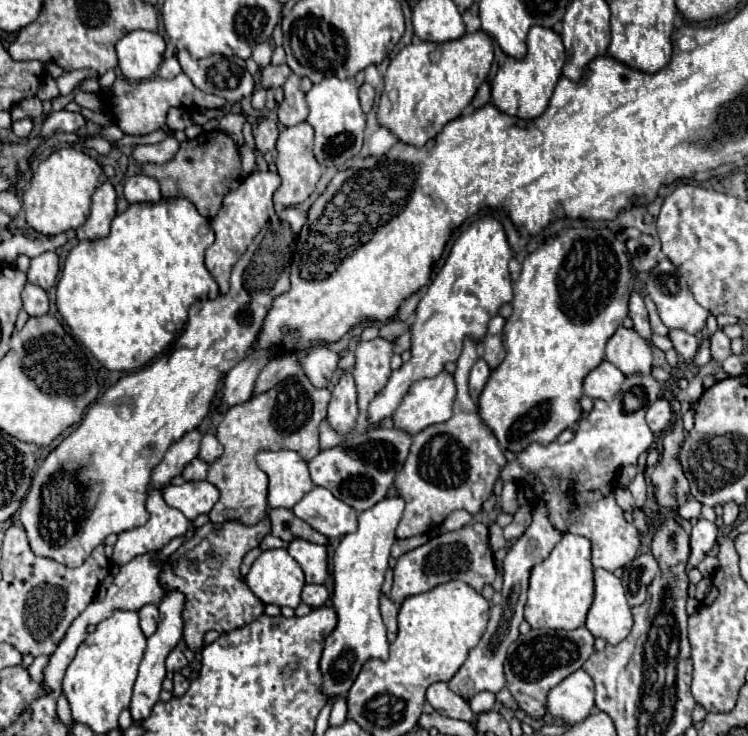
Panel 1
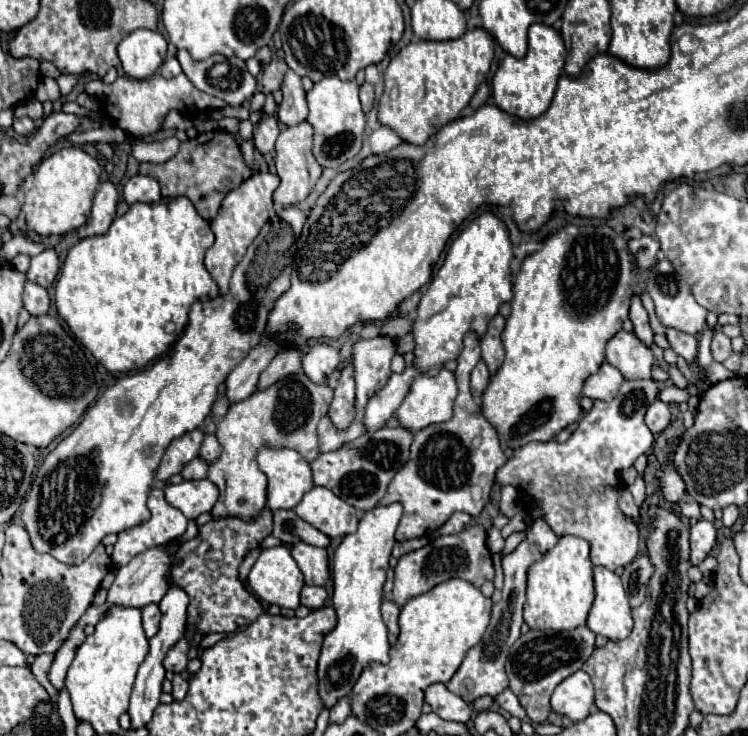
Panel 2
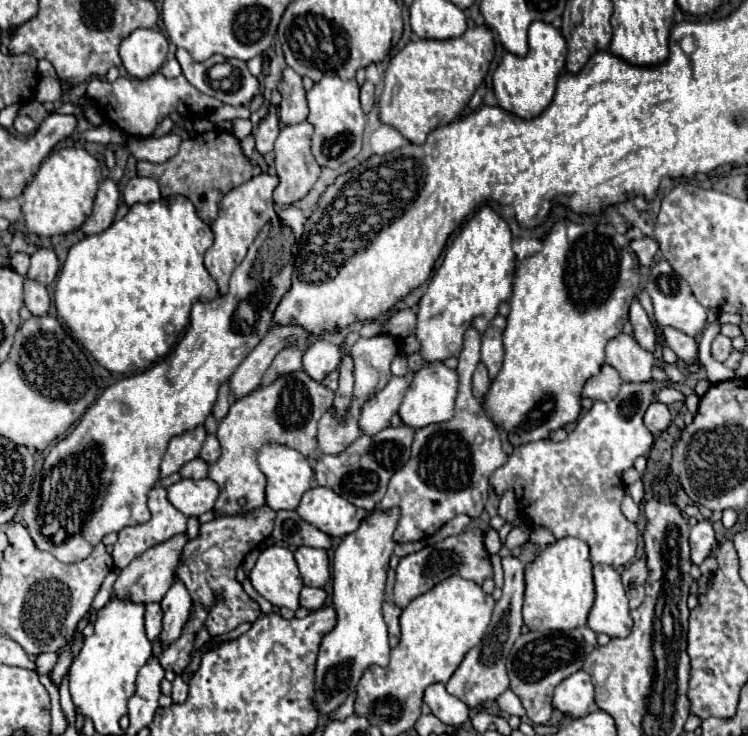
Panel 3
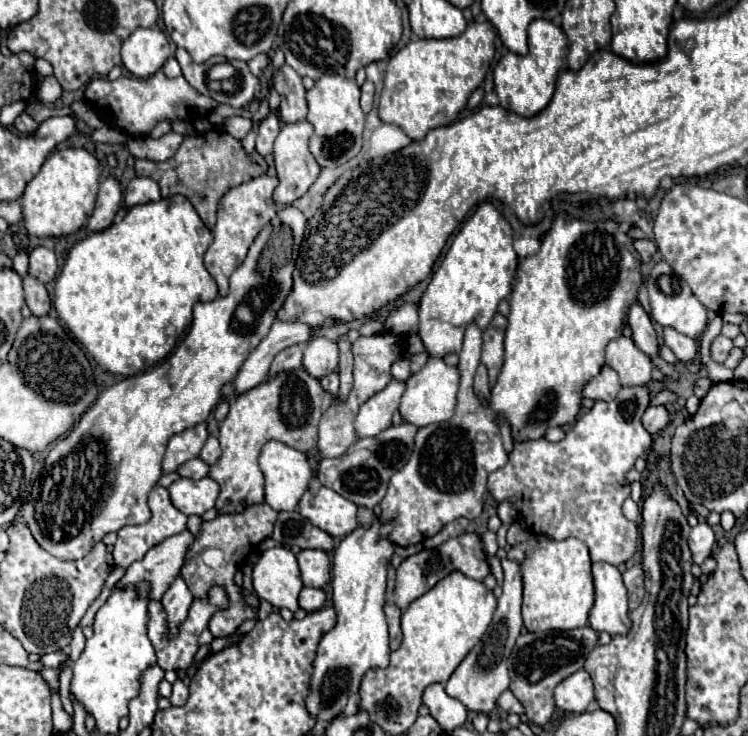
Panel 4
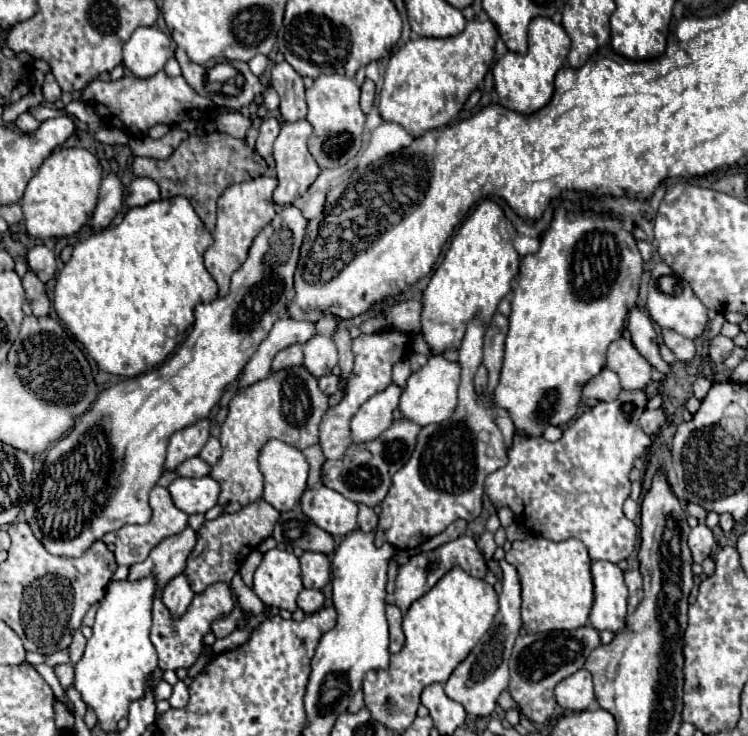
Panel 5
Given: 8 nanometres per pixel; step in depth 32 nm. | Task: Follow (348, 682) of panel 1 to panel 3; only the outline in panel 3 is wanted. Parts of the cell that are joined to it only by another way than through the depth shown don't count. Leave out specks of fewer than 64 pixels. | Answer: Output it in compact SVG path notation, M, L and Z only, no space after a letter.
M398 508L388 512L378 510L368 516L360 524L360 528L342 538L340 546L334 552L332 562L332 582L334 582L334 610L338 614L338 624L330 630L320 644L316 674L314 674L314 698L312 708L330 718L348 698L348 694L356 692L358 680L364 670L370 666L386 666L390 656L388 646L388 628L382 616L384 604L384 586L388 562L394 550L392 532L398 522Z

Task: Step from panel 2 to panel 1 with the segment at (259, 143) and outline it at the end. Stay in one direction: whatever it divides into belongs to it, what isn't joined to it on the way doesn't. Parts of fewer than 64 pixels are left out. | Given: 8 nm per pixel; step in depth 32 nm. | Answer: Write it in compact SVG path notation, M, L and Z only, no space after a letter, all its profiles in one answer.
M260 118L258 128L256 128L256 148L266 154L268 150L274 148L276 140L278 140L278 124L272 118Z

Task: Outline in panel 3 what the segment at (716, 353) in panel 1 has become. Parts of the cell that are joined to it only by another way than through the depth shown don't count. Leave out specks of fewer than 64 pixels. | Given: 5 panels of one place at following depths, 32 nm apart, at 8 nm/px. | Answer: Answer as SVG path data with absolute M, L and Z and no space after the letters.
M718 334L712 342L712 358L718 362L724 362L732 352L732 340L726 338L724 334Z

